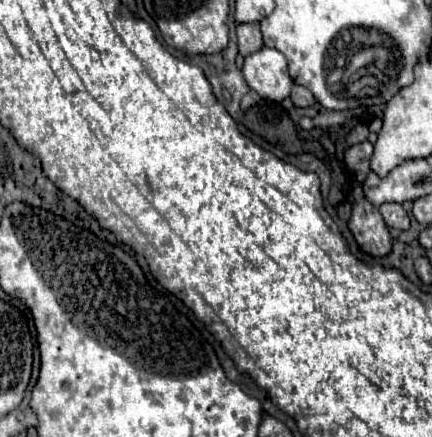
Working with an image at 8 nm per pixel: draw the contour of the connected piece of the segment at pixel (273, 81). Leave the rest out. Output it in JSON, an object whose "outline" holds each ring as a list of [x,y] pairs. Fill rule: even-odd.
{"outline":[[[263,47],[257,53],[247,55],[243,75],[247,85],[263,99],[281,103],[285,97],[289,97],[293,81],[287,73],[287,61],[277,49]]]}

